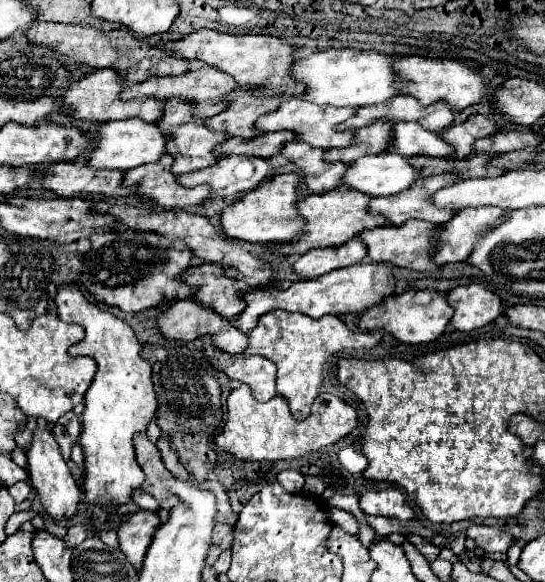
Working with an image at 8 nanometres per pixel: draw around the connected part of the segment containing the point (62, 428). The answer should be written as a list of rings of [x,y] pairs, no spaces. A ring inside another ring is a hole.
[[[66,412],[66,416],[62,416],[62,420],[58,420],[58,424],[54,426],[54,438],[62,450],[64,460],[70,460],[70,452],[72,452],[72,446],[78,442],[80,430],[82,430],[82,424],[74,412]]]

